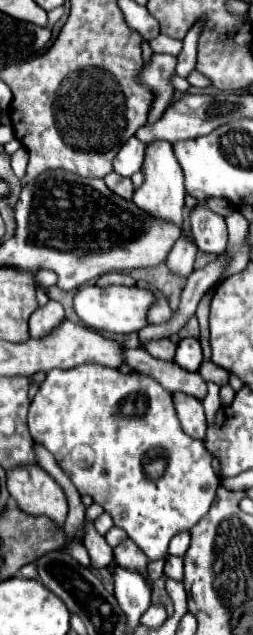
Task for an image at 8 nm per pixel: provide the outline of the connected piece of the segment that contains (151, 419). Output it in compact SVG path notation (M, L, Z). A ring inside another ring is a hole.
M82 364L68 370L54 368L46 374L30 404L28 428L34 442L44 444L54 454L76 490L82 496L92 496L150 560L164 560L168 556L168 542L178 532L194 528L206 516L220 486L210 466L212 454L208 454L200 440L182 432L170 392L152 376L124 374L102 364Z

